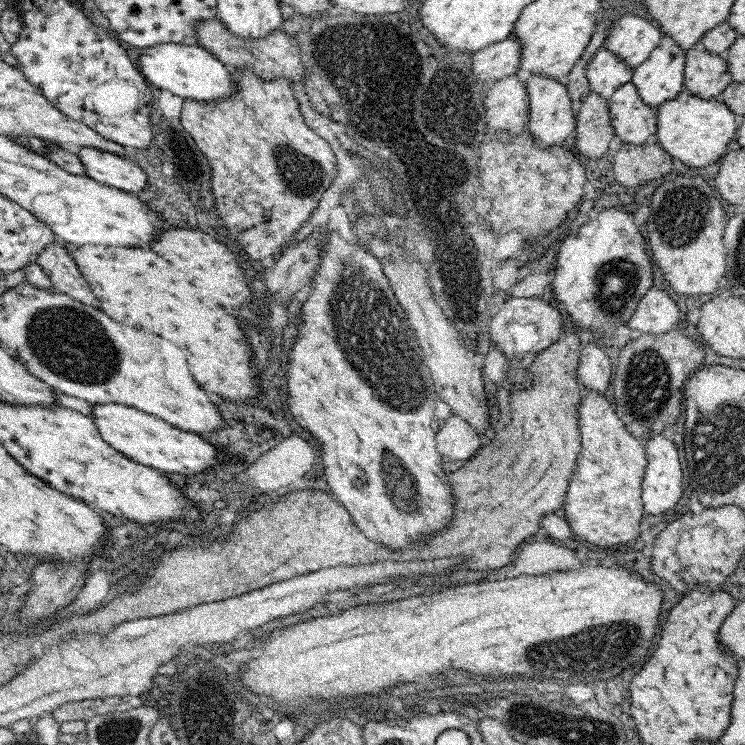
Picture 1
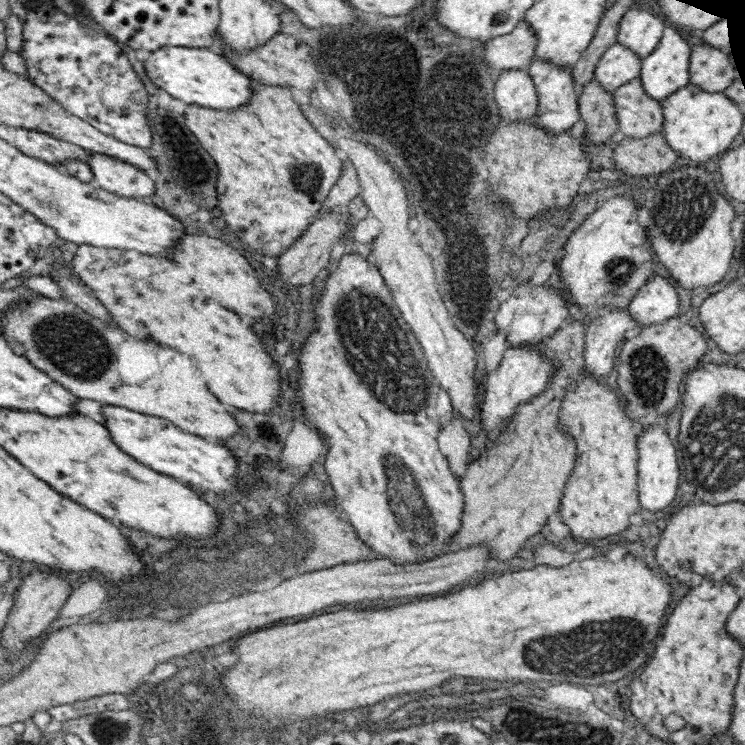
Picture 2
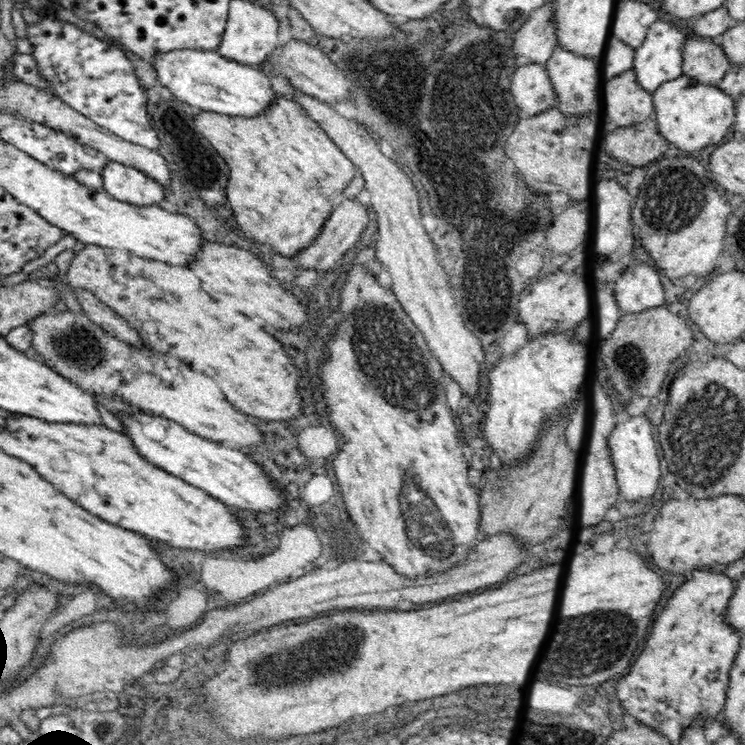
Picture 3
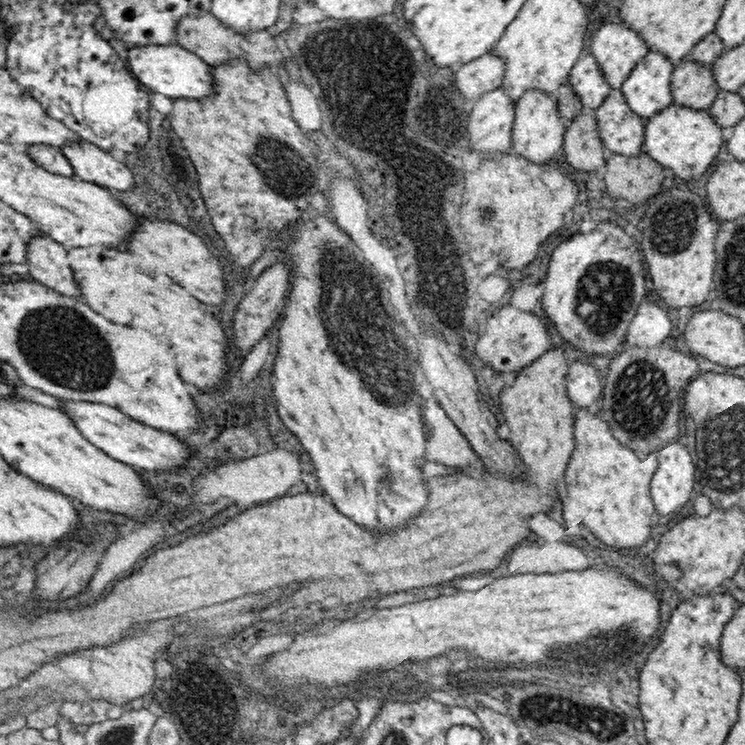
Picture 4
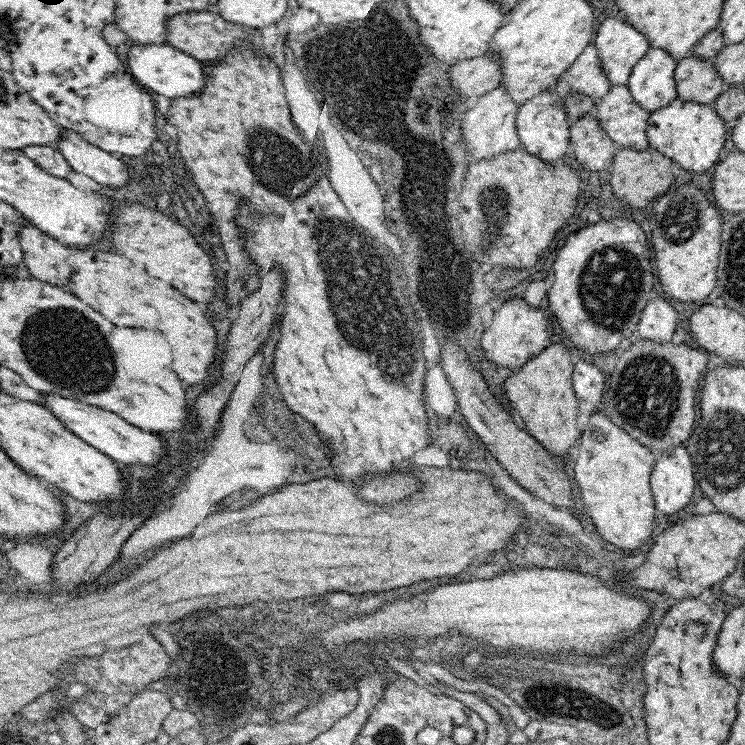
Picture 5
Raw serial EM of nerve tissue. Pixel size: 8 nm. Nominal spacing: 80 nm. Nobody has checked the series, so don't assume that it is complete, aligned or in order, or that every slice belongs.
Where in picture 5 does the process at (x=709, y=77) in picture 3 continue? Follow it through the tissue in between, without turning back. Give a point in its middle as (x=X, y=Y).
(x=695, y=79)

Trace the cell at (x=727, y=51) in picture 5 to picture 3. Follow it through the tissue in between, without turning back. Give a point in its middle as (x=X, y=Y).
(x=741, y=44)

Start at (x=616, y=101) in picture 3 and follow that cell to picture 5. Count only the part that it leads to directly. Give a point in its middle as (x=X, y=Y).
(x=624, y=123)

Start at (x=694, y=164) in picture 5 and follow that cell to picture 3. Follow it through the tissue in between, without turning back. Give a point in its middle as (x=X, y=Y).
(x=691, y=116)

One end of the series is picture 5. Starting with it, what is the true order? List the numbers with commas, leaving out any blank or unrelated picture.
5, 4, 1, 2, 3

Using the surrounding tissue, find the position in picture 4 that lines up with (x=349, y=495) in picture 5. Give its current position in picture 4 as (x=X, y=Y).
(x=340, y=508)

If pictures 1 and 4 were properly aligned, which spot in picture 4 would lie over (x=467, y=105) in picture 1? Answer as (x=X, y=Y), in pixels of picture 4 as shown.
(x=461, y=110)

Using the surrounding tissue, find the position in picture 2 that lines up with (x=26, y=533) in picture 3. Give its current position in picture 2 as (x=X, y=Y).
(x=23, y=533)

